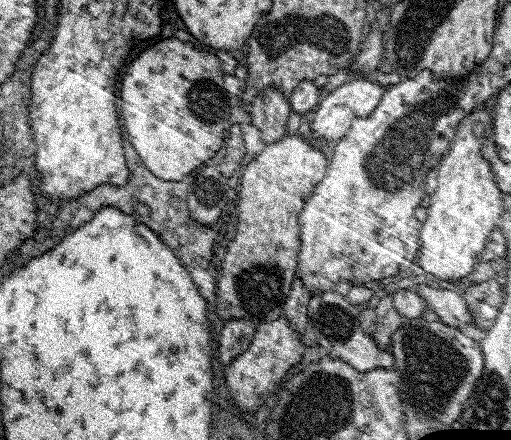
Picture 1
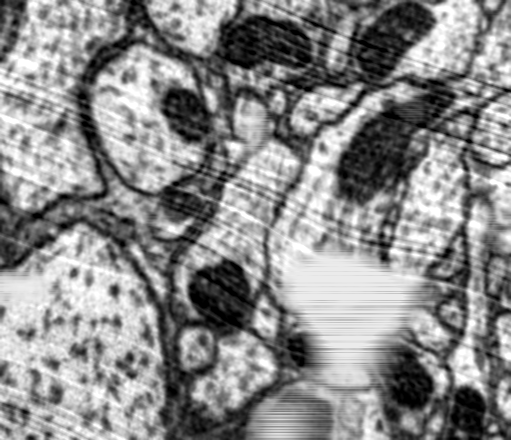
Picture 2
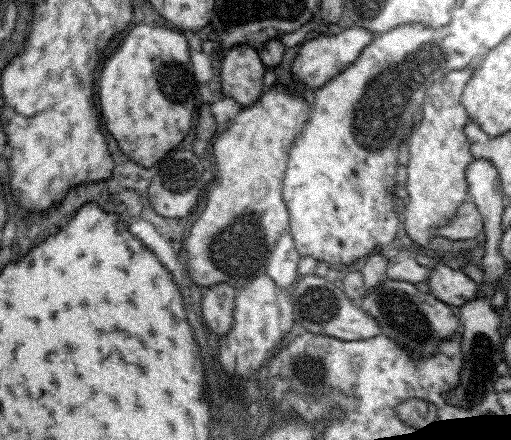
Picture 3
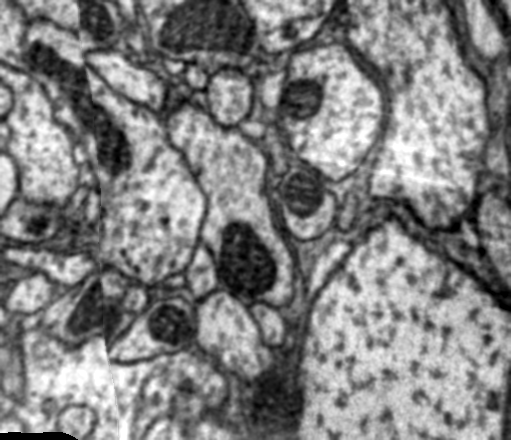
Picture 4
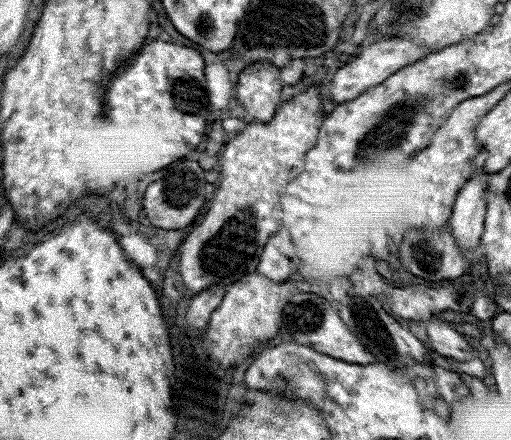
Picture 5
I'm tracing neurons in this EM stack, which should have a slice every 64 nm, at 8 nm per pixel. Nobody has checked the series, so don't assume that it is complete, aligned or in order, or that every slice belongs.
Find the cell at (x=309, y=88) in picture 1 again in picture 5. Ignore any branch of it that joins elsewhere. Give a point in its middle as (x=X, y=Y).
(x=293, y=72)

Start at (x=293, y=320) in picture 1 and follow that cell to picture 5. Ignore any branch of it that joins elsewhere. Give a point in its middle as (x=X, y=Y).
(x=278, y=261)

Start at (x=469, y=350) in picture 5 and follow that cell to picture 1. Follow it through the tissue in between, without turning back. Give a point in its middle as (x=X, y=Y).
(x=449, y=305)

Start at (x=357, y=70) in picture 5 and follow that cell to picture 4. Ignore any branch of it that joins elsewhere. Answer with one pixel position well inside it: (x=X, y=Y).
(x=141, y=86)

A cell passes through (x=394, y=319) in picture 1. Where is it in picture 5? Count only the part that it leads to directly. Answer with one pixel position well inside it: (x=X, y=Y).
(x=367, y=280)

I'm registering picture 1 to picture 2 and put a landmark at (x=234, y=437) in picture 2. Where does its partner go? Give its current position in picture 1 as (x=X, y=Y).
(x=271, y=414)

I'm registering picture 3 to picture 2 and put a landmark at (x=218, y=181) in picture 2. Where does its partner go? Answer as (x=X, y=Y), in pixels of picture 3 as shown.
(x=207, y=146)

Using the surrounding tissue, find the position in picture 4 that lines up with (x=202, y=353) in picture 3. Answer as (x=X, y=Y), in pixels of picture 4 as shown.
(x=299, y=364)

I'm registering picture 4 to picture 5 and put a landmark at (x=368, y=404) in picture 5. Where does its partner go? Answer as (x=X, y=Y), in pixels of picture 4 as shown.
(x=101, y=375)

